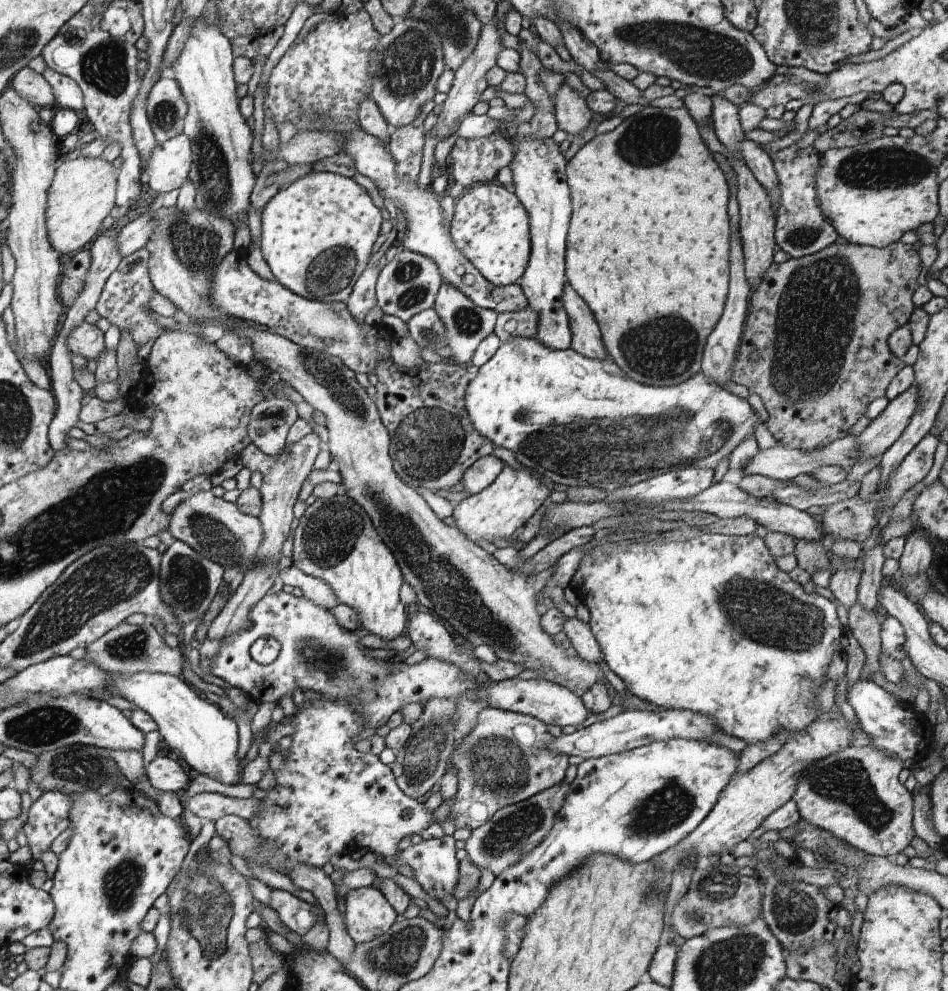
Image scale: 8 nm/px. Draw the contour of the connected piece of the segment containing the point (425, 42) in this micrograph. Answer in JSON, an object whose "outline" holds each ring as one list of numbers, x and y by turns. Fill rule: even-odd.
{"outline":[[406,16,403,20,395,22,389,34,380,37,370,54,369,71,373,80,371,98,380,107,389,126,400,128,411,125,416,120,421,114,421,106,436,96,437,80,445,67,441,36,428,21]]}

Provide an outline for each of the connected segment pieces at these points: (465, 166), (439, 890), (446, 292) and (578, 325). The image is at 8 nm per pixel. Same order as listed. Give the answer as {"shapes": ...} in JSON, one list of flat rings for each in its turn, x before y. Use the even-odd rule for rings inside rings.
{"shapes":[[[494,131,490,136,479,139,465,139,459,137,451,149,450,174,462,188,470,187,476,182,490,183,501,168,510,166,514,156,514,145,509,137]],[[444,835,411,845,400,853,396,867,409,864,414,870,413,878,424,892,441,902,448,894,454,894,459,881,455,841,453,835]],[[444,280,441,282,441,287,436,295,433,309,438,313,446,327,447,346,452,349,454,354,450,357,450,362,469,366,473,352,478,348,478,345,489,334,493,333,497,312,474,304,461,290]],[[568,281,563,286,561,301,569,318,571,347,585,357,593,359,610,357,604,346,596,317]]]}

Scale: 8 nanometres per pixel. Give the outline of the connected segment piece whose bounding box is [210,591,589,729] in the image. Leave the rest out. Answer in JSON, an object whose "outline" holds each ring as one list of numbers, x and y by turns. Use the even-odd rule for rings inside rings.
{"outline":[[279,591,267,594,259,603,256,603,250,611,248,626,236,631,223,641,219,653,211,664,210,673,222,678,232,688,236,687,246,691,258,703,278,703,282,696,292,696,297,688,302,691,313,690,330,701,348,702,351,709,361,715,362,729,377,729,384,726,390,716,394,712,400,711,405,704,424,704,434,697,454,700,457,697,464,696,478,701,482,700,486,701,492,708,530,715,541,720,545,725,552,724,560,727,568,724,580,727,589,713,580,697,564,685,548,679,523,680,522,678,513,677,502,681,494,681,488,677,483,681,477,681,474,675,470,673,463,674,463,670,457,664,434,657,426,657,421,662,413,665,401,660,399,665,395,665,395,658,382,660,368,655,366,653,367,647,362,645,360,640,361,637,356,635,354,631,345,629,337,621,330,609,316,605,307,597,298,597,293,593],[270,636,280,642,280,655,273,663,262,665,250,657,250,646,258,638,270,638]]}

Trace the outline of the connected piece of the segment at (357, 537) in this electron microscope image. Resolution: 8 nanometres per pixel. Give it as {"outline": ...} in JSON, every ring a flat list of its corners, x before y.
{"outline":[[339,485,338,492,331,498,316,498,300,516,293,537,291,563,305,575,312,575,330,584,339,604,350,605,358,611,361,625,372,634,392,640,404,632,408,617,405,605,399,597,400,587,405,581,402,571,394,553,382,540,377,528,374,528,370,515,345,491,345,485]]}

